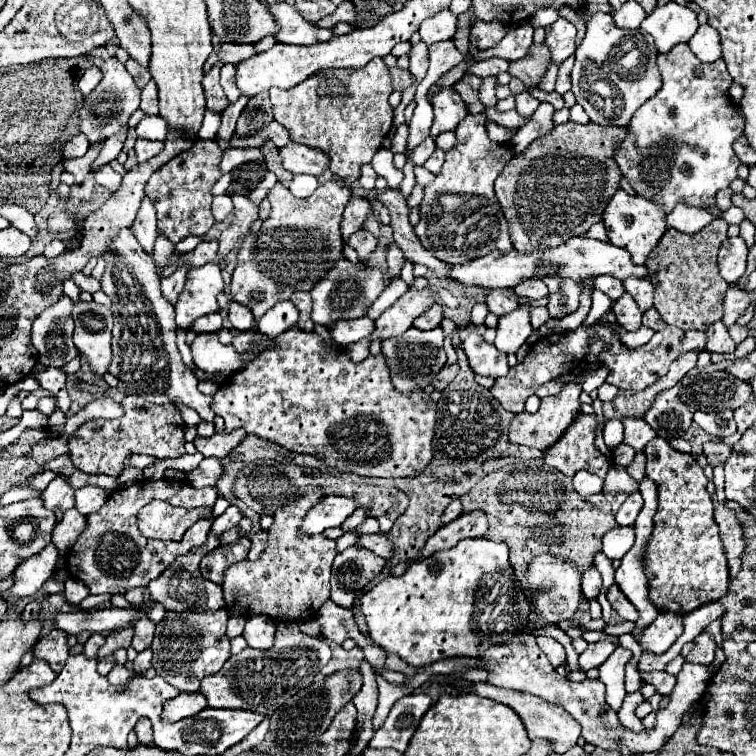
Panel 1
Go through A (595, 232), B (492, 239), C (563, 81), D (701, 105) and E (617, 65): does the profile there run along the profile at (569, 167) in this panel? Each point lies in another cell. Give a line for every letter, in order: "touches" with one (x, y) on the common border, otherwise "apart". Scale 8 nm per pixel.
A: touches (590, 227)
B: touches (499, 203)
C: apart
D: touches (612, 153)
E: touches (607, 125)

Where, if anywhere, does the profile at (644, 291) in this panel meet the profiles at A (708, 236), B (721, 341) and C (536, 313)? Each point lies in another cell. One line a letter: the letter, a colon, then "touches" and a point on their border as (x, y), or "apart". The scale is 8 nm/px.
A: touches (652, 290)
B: apart
C: apart

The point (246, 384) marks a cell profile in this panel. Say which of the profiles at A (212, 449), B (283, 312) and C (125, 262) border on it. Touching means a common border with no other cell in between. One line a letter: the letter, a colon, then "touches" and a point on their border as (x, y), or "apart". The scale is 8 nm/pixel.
A: touches (237, 428)
B: touches (285, 331)
C: touches (211, 407)

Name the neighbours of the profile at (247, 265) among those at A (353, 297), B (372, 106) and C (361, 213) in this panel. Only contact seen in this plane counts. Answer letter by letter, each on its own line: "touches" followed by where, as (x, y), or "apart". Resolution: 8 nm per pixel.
A: touches (326, 274)
B: touches (343, 179)
C: touches (341, 221)

